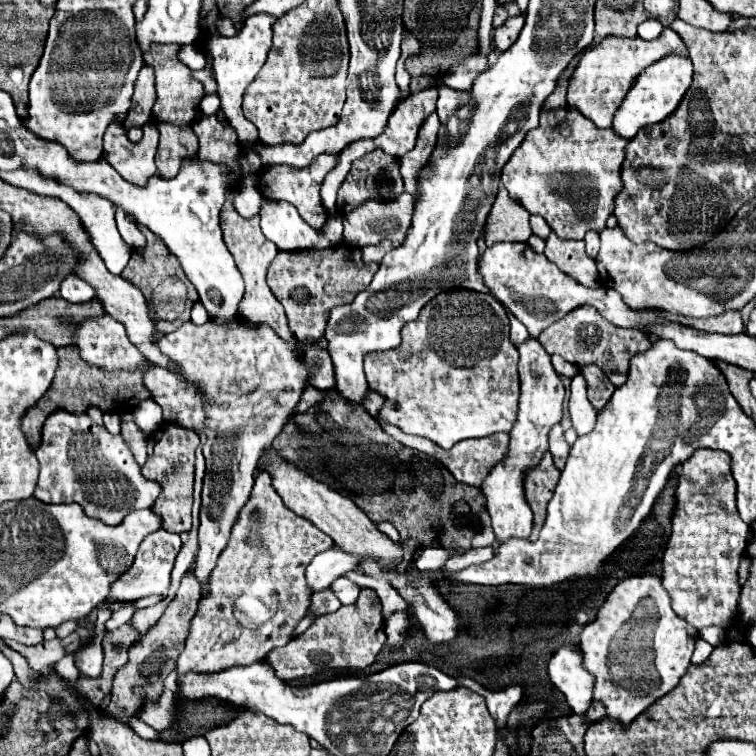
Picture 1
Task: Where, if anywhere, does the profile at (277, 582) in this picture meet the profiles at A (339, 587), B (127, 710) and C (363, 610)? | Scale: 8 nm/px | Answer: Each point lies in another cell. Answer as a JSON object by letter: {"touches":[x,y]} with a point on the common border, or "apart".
{"A":"apart","B":{"touches":[189,629]},"C":{"touches":[278,646]}}

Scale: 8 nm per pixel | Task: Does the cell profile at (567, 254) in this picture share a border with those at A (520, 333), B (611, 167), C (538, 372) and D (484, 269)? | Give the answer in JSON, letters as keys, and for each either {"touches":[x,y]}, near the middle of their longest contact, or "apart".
{"A":"apart","B":{"touches":[566,239]},"C":"apart","D":{"touches":[568,275]}}

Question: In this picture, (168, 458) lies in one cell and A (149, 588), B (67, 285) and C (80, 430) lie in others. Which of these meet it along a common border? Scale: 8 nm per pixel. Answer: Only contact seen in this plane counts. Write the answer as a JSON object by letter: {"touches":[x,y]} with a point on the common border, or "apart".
{"A":{"touches":[171,531]},"B":"apart","C":{"touches":[156,481]}}

